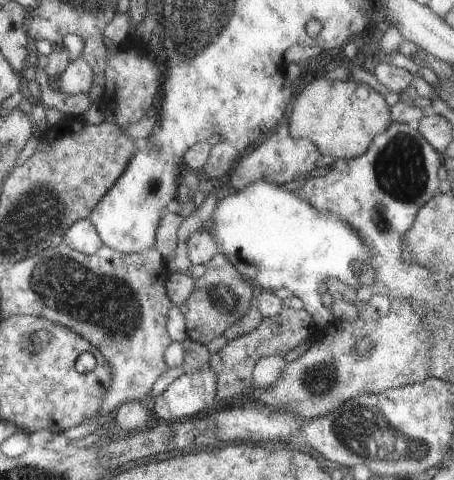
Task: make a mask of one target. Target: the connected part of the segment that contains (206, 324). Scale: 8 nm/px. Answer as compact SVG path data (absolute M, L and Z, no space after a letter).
M215 254L207 265L202 277L194 281L192 294L185 302L186 313L183 315L186 338L204 345L241 319L253 300L248 283L219 254Z

